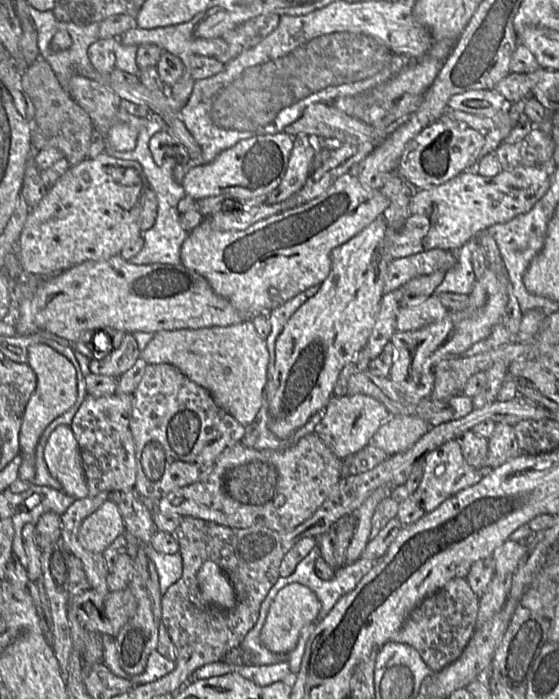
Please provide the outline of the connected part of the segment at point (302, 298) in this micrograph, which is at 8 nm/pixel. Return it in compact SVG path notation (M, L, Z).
M314 285L299 293L295 297L286 301L280 307L272 310L268 315L268 320L271 325L271 331L265 338L267 349L269 352L269 364L268 364L268 379L272 377L274 360L275 360L275 342L285 324L294 312L309 298L314 296L320 288L320 285Z

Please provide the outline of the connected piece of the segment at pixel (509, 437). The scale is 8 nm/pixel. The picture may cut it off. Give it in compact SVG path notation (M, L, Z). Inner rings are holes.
M496 423L488 439L487 465L497 468L509 459L521 455L514 427L506 423Z

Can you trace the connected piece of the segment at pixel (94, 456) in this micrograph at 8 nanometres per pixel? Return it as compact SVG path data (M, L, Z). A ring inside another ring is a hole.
M114 393L105 397L84 398L70 424L77 440L88 496L95 497L101 492L122 492L134 489L137 465L135 445L130 430L132 395Z

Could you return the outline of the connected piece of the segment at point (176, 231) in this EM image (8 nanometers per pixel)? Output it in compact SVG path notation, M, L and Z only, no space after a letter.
M149 118L149 122L139 131L135 148L126 152L114 150L108 143L106 132L102 133L105 141L105 153L117 159L138 162L143 169L149 189L153 190L157 197L158 208L155 223L150 229L141 234L144 239L144 245L140 252L129 260L130 263L135 265L155 263L170 265L179 264L181 246L188 236L188 232L179 222L179 215L177 212L177 205L179 201L186 196L186 192L182 184L179 184L174 180L173 169L157 166L149 149L150 139L153 137L153 135L162 130L164 130L163 122L161 122L159 119Z

